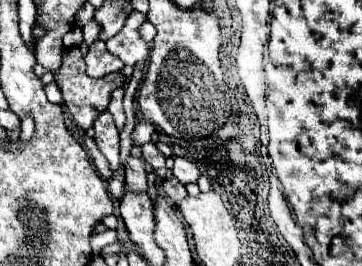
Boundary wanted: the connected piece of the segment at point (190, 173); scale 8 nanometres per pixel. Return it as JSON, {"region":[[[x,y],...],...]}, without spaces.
{"region":[[[176,156],[174,158],[174,168],[172,168],[174,176],[182,182],[182,184],[190,184],[190,182],[198,182],[200,178],[200,170],[186,158],[182,156]]]}

